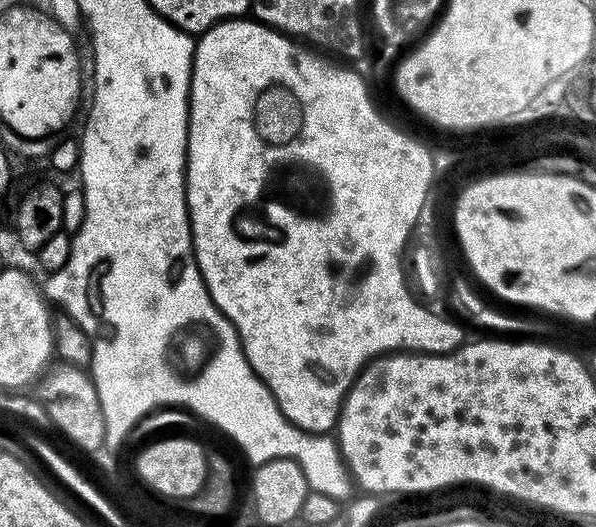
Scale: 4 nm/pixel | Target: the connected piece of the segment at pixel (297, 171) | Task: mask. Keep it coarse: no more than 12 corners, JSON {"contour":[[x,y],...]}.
{"contour":[[200,33],[193,255],[291,423],[454,352],[398,251],[429,158],[357,72]]}

